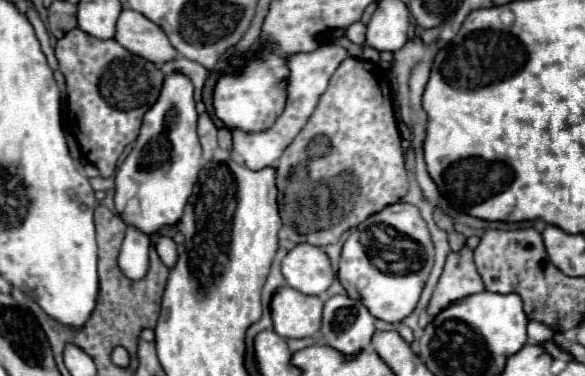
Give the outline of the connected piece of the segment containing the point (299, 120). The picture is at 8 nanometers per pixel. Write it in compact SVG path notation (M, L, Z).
M321 45L317 51L313 53L297 53L289 59L289 69L291 69L291 77L289 77L289 85L287 85L287 107L283 111L283 115L275 121L275 125L267 131L259 131L259 133L243 133L239 129L233 129L233 147L235 153L241 157L241 161L245 163L245 167L249 167L251 171L259 171L265 167L271 167L281 153L287 149L287 145L295 139L295 135L303 129L303 125L307 123L309 115L313 113L319 97L325 93L329 77L333 75L333 71L339 67L339 63L347 57L347 51L343 47L333 47L333 45Z

